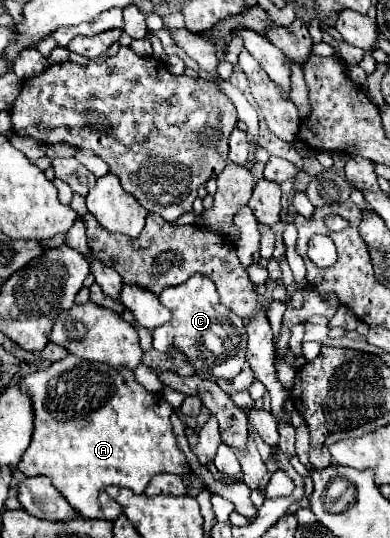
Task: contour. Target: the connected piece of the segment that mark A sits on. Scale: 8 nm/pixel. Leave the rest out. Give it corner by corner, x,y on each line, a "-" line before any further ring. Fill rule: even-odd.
67,355
65,359
51,363
47,369
23,375
19,387
25,395
29,395
35,407
35,431
17,469
27,477
49,477
69,505
87,519
117,519
121,507
107,495
107,487
111,485
143,493
151,477
157,473
185,475
189,471
189,465
173,437
169,421
173,407
161,395
149,393
135,379
131,369
115,371
107,363

